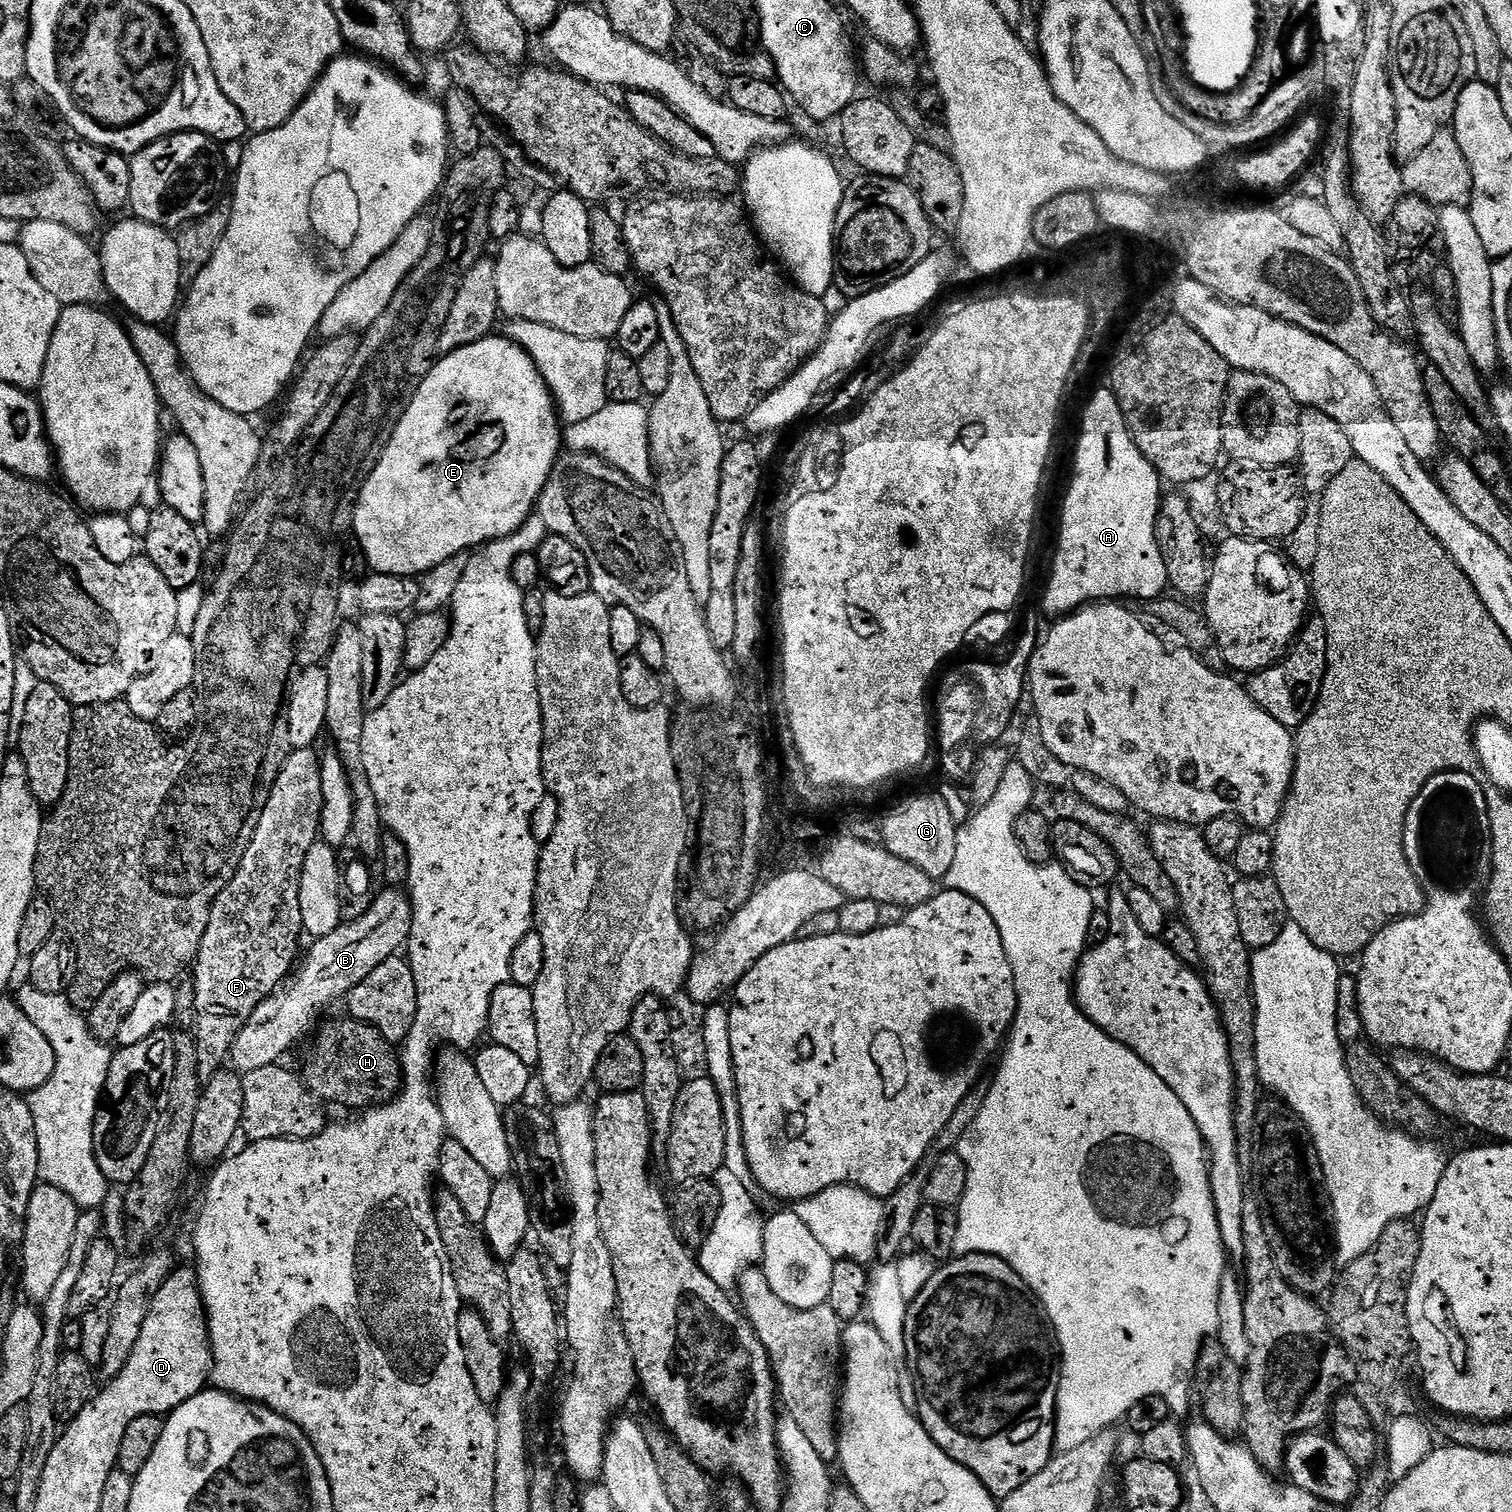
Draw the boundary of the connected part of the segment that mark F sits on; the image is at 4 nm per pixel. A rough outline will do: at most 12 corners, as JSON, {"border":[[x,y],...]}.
{"border":[[292,749],[194,961],[198,1074],[301,951],[322,756]]}

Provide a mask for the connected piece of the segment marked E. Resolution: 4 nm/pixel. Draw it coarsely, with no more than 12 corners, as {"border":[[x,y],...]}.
{"border":[[507,335],[441,355],[360,489],[372,572],[517,532],[561,455]]}

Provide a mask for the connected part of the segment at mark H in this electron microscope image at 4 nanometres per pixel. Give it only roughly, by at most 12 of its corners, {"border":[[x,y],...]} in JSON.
{"border":[[355,1018],[319,1025],[302,1071],[328,1106],[396,1097],[397,1049]]}

